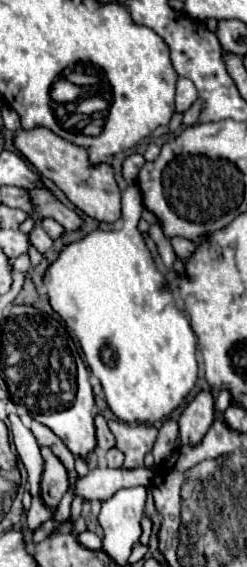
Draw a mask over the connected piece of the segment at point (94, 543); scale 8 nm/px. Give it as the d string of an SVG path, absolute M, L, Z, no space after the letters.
M89 530L79 532L79 534L77 534L77 540L79 540L85 548L89 548L89 550L101 550L101 538L99 538L95 532L89 532Z

